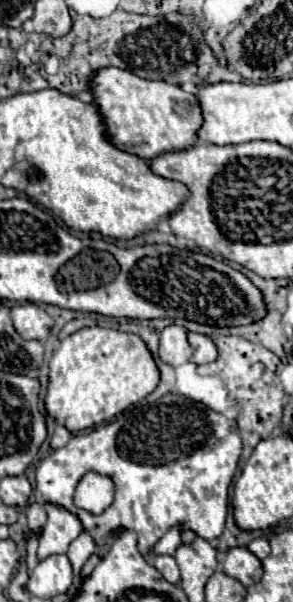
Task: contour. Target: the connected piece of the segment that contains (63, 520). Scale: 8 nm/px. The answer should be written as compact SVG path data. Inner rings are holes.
M45 504L47 508L47 524L41 532L39 538L39 550L37 550L37 560L45 560L47 556L67 552L69 544L83 532L83 526L79 518L67 510L61 510L61 506Z

